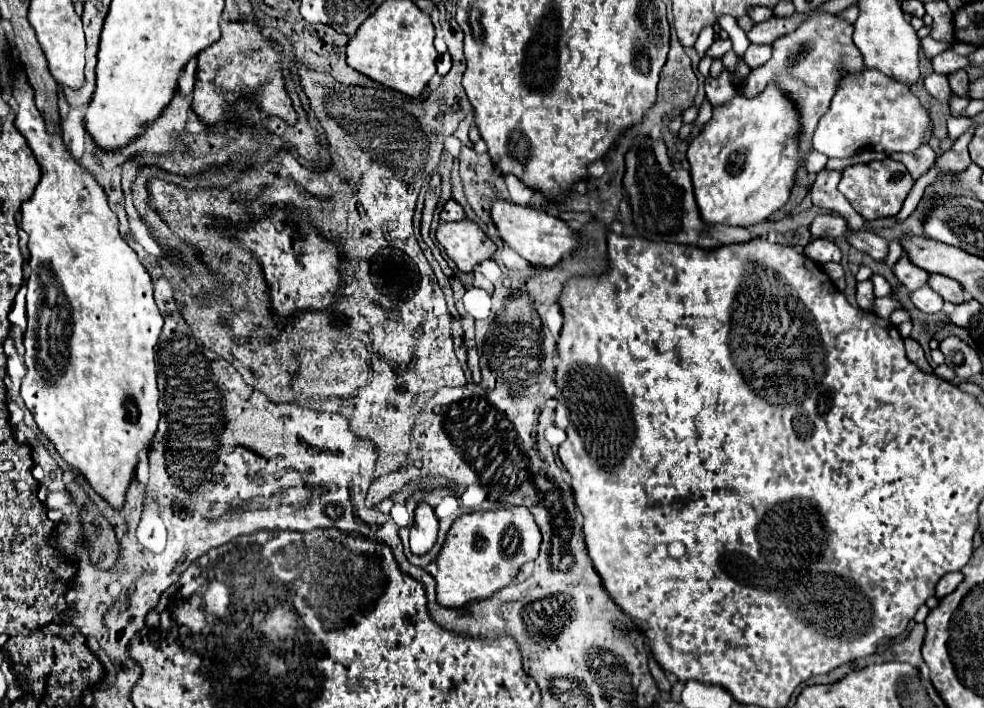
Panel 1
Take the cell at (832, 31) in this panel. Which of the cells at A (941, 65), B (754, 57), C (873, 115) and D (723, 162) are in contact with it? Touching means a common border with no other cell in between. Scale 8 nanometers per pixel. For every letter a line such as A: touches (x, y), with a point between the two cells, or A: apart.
A: apart
B: touches (766, 61)
C: touches (822, 116)
D: touches (787, 99)

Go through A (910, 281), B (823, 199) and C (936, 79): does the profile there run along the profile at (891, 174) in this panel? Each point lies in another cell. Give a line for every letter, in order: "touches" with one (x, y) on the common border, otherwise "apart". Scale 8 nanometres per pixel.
A: apart
B: touches (847, 200)
C: apart

